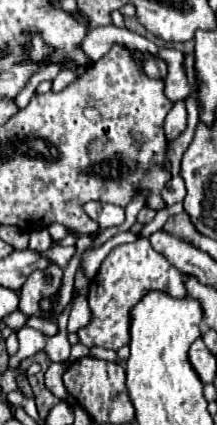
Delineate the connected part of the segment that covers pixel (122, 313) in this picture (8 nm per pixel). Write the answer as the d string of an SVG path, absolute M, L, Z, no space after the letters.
M141 238L133 244L121 244L111 250L109 256L103 260L95 280L91 282L87 300L93 312L93 320L89 326L77 332L79 342L89 348L101 346L111 350L127 346L131 342L131 308L151 290L165 292L173 298L187 298L181 272L173 264L169 264L163 254L157 254L149 246L147 238Z

